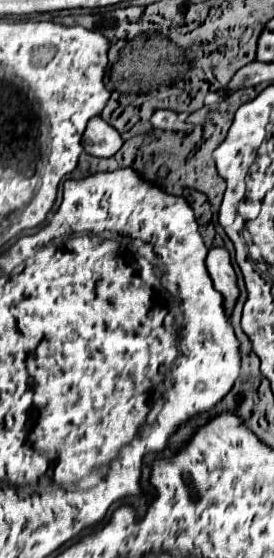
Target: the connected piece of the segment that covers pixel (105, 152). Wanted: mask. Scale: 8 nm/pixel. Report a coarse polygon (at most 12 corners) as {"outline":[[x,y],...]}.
{"outline":[[101,117],[83,133],[83,149],[93,157],[113,157],[121,135]]}

